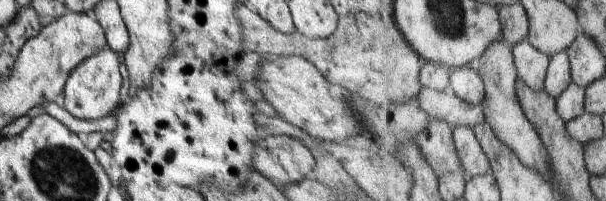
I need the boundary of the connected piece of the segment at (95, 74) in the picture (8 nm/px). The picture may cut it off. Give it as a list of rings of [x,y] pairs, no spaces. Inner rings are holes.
[[[109,47],[104,48],[86,58],[70,72],[63,89],[61,104],[78,119],[102,119],[112,115],[120,107],[121,85],[122,75],[118,56]]]

